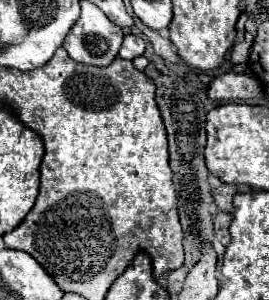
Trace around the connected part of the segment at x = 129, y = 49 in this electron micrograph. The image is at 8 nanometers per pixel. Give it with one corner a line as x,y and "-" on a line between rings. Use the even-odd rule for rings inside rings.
128,34
124,36
124,42
122,42
122,48
120,48
120,58
126,58
126,60
134,60
136,56
144,54
144,40
136,34

